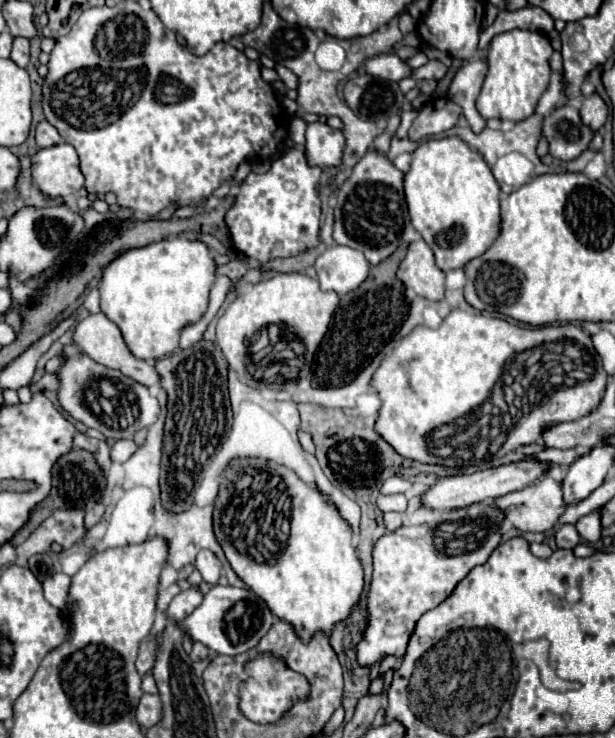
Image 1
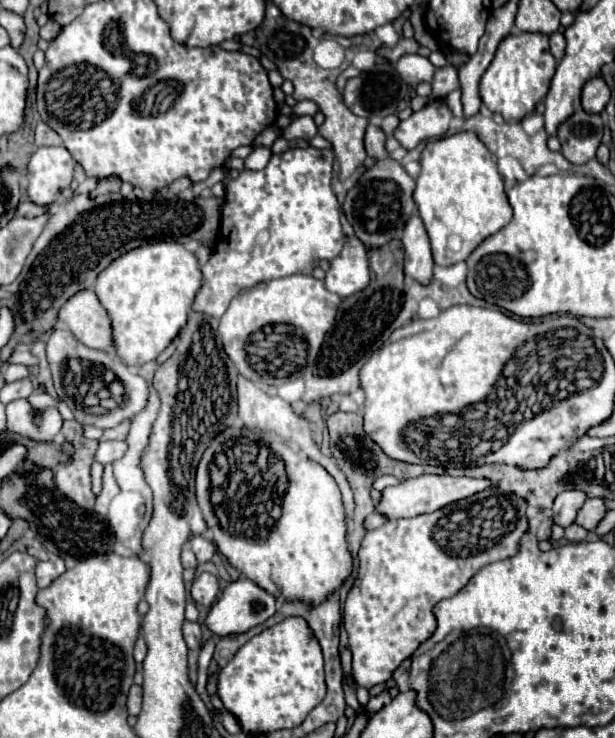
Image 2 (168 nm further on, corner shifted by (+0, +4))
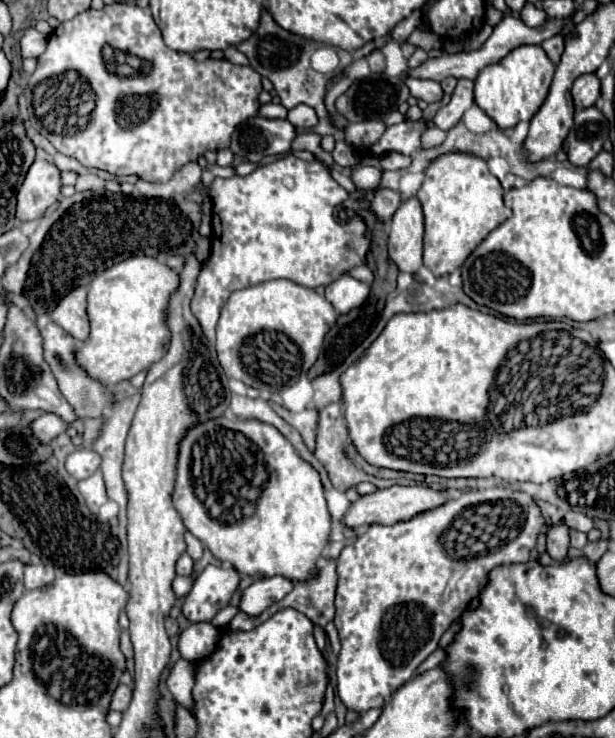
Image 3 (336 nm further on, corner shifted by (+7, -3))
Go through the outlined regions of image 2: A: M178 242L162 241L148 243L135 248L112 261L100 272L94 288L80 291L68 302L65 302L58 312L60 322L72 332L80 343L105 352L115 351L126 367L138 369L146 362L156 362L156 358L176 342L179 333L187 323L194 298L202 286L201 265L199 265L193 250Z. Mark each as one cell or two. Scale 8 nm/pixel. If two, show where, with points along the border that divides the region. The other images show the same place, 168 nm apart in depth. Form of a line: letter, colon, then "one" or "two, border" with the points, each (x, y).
A: two, border (94, 288), (95, 296), (109, 318), (113, 350)

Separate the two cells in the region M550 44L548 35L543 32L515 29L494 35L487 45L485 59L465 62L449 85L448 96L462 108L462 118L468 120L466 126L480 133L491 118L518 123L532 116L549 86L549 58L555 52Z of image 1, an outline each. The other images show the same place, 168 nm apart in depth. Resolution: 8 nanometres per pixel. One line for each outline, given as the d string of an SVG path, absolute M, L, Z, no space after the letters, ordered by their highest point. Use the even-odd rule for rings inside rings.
M525 29L511 30L491 38L485 54L487 73L476 102L482 118L518 123L535 113L536 104L550 82L549 58L555 52L550 44L547 34Z
M485 59L467 61L459 68L449 85L449 98L462 108L462 118L474 133L487 127L487 121L478 113L476 102L487 73Z

